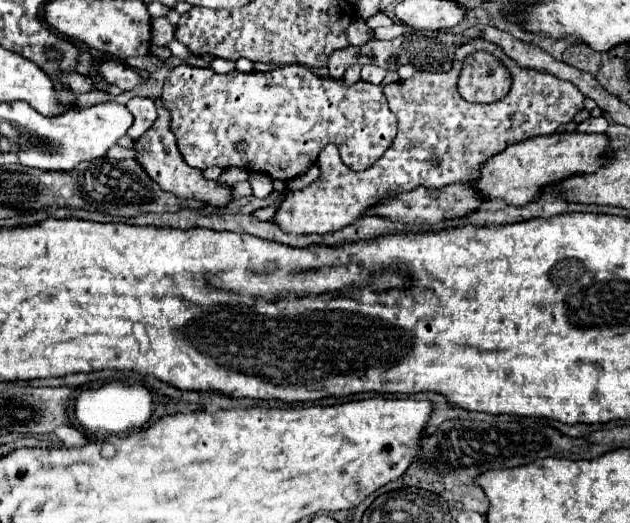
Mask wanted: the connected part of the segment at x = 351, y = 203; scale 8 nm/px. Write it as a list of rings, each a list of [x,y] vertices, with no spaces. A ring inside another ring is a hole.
[[[471,40],[463,46],[459,46],[449,72],[417,70],[413,78],[399,80],[384,86],[383,93],[389,109],[399,120],[399,132],[397,132],[397,138],[393,140],[393,148],[389,148],[377,160],[377,164],[373,164],[371,168],[367,168],[363,172],[353,172],[351,168],[341,164],[337,148],[327,148],[325,146],[321,150],[319,158],[317,158],[317,166],[321,170],[319,178],[315,182],[311,182],[307,188],[291,192],[275,214],[277,224],[285,232],[291,232],[291,234],[311,234],[311,232],[325,234],[325,232],[339,230],[339,228],[345,228],[349,224],[355,224],[369,208],[373,208],[375,204],[379,204],[387,196],[395,196],[395,194],[401,194],[401,192],[411,192],[419,186],[443,188],[443,186],[449,186],[449,184],[455,184],[455,182],[477,180],[481,176],[481,166],[491,156],[503,152],[507,146],[517,144],[521,140],[533,138],[533,136],[543,136],[543,134],[553,134],[561,124],[571,122],[573,116],[583,110],[583,100],[585,100],[585,96],[581,94],[581,90],[575,84],[559,80],[557,76],[553,76],[549,72],[523,68],[515,60],[505,58],[505,52],[501,50],[501,46],[497,46],[493,42],[485,42],[485,40]],[[477,50],[487,50],[487,52],[493,52],[495,56],[501,56],[505,60],[505,66],[513,72],[513,88],[509,90],[509,96],[505,96],[505,100],[493,102],[493,104],[469,104],[459,96],[457,74],[461,72],[461,60],[465,56],[469,56],[469,52],[477,52]]]

